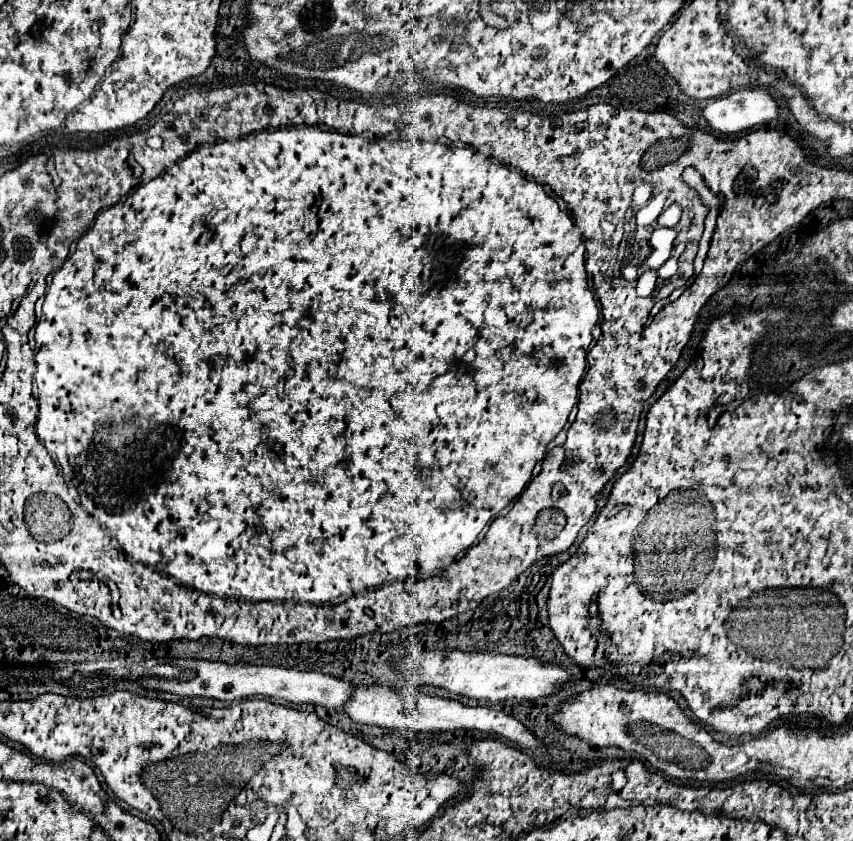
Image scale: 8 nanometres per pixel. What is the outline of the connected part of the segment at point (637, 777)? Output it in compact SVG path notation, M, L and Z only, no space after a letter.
M638 760L630 763L625 769L627 783L619 792L619 796L637 803L643 803L648 798L651 773Z

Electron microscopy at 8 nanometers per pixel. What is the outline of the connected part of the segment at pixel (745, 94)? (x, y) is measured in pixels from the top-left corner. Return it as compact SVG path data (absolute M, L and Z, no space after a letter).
M745 88L709 102L703 116L715 132L733 136L779 118L779 104L763 88Z

